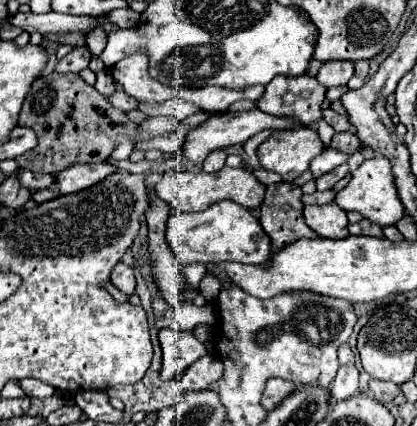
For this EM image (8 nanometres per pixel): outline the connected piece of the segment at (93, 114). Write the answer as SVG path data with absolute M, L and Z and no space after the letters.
M44 74L36 78L20 112L20 126L28 126L38 134L38 146L16 158L18 166L30 172L56 174L72 164L104 162L116 148L120 138L136 140L138 124L114 108L100 92L88 86L80 74Z

